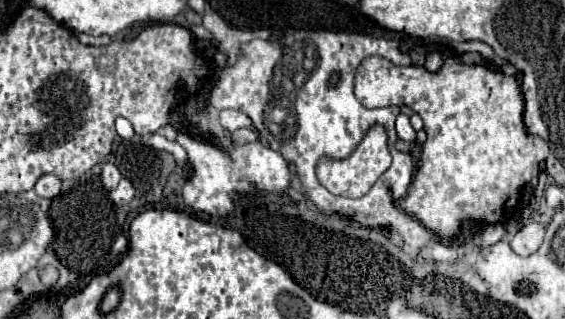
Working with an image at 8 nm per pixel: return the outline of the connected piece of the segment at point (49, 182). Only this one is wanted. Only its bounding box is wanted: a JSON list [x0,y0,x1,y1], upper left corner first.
[34,173,62,199]

